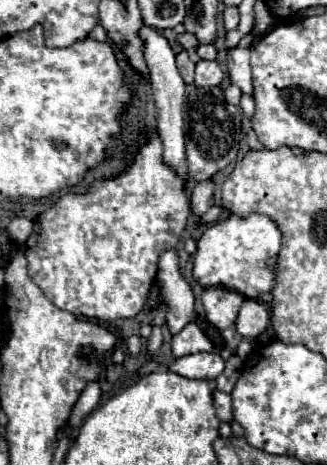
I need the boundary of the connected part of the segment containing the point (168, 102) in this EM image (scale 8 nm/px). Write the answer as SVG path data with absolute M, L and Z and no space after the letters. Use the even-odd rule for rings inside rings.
M142 23L142 27L138 29L138 37L144 43L144 59L148 65L148 73L150 73L150 87L152 87L152 97L156 103L156 117L158 117L158 135L162 139L164 145L164 163L184 181L184 189L188 189L188 165L186 165L186 155L184 155L184 131L182 131L182 103L184 103L184 91L186 91L186 83L176 67L176 55L170 47L170 43L166 41L166 37L162 37L154 27Z

